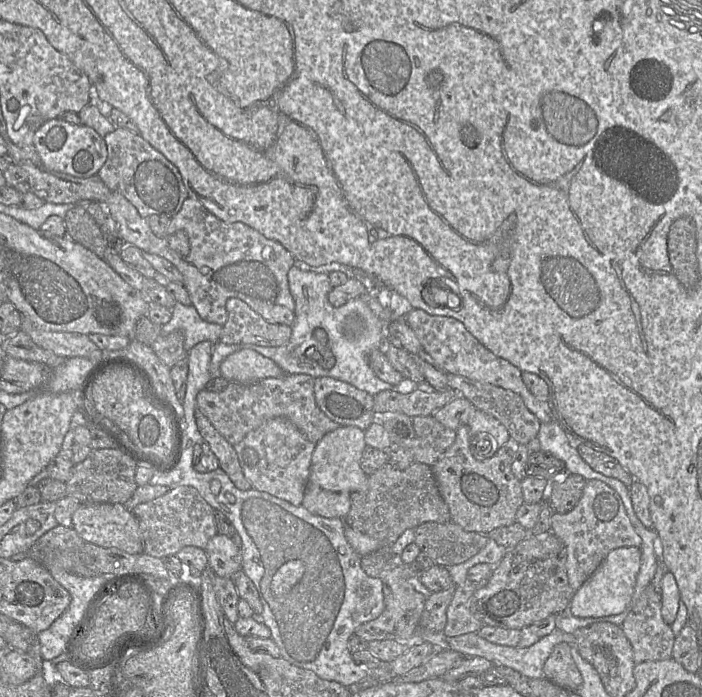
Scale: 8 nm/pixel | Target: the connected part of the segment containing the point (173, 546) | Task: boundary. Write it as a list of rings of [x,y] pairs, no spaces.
[[[177,486],[170,489],[166,494],[151,501],[138,504],[132,511],[139,522],[142,533],[144,553],[157,558],[176,555],[186,546],[195,546],[205,549],[209,540],[218,534],[215,509],[200,495],[192,486]]]

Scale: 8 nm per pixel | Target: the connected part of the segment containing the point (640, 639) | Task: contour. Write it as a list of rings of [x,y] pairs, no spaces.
[[[650,583],[621,624],[621,629],[632,646],[635,664],[672,658],[672,650],[676,636],[671,626],[664,622],[661,607],[661,593]]]

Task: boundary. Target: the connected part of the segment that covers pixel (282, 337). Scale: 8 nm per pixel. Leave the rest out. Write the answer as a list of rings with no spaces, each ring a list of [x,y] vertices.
[[[238,298],[226,302],[228,318],[219,341],[225,344],[254,344],[278,347],[289,342],[292,327],[270,323]]]

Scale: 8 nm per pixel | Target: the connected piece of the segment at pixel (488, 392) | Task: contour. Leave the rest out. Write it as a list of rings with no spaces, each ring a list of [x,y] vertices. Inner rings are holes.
[[[448,374],[447,378],[448,389],[456,392],[458,396],[466,398],[476,409],[497,419],[507,429],[510,440],[513,440],[516,444],[526,446],[532,439],[537,437],[541,422],[528,410],[519,394],[459,375]]]

